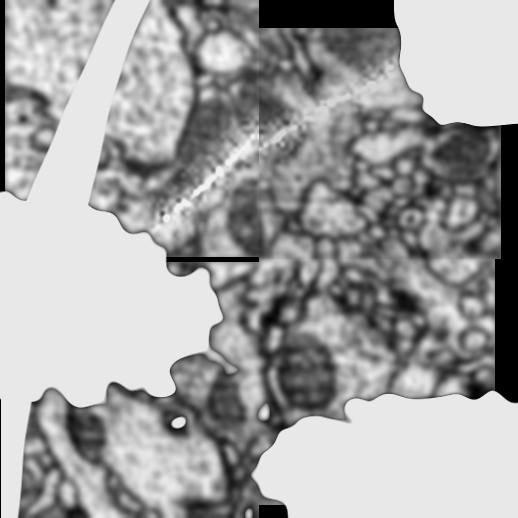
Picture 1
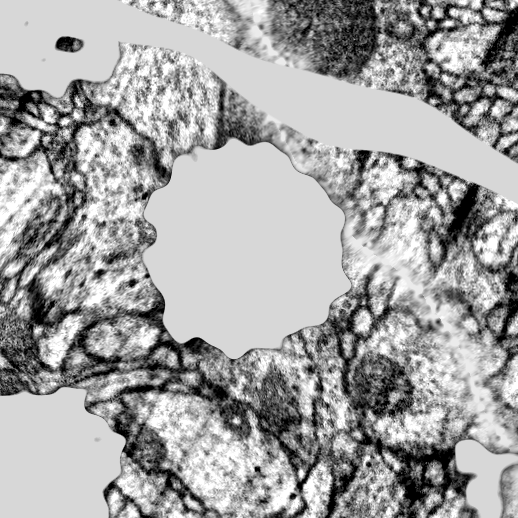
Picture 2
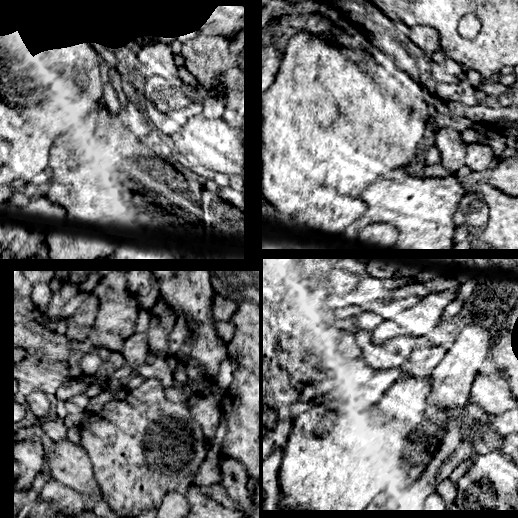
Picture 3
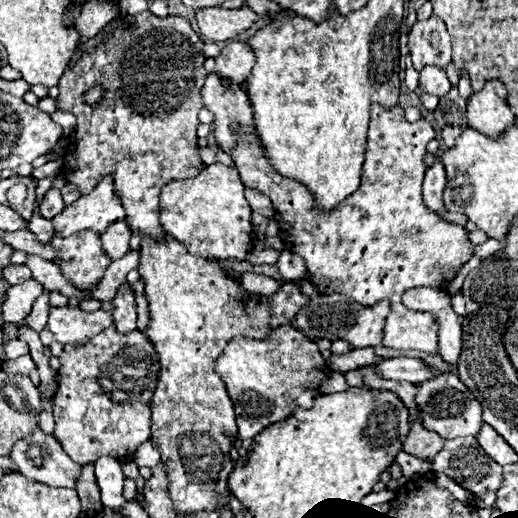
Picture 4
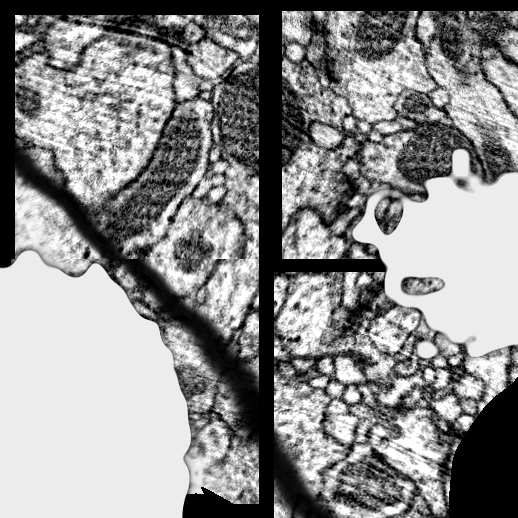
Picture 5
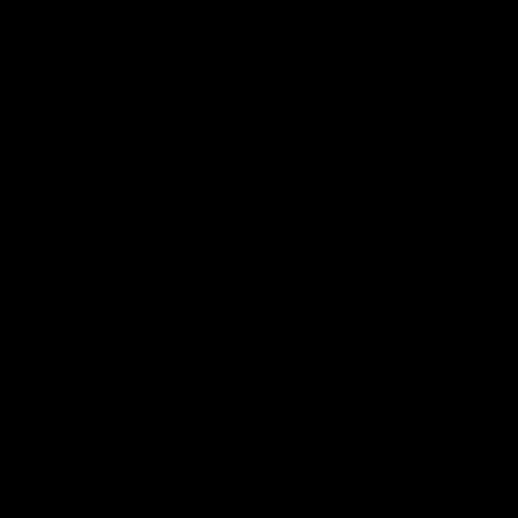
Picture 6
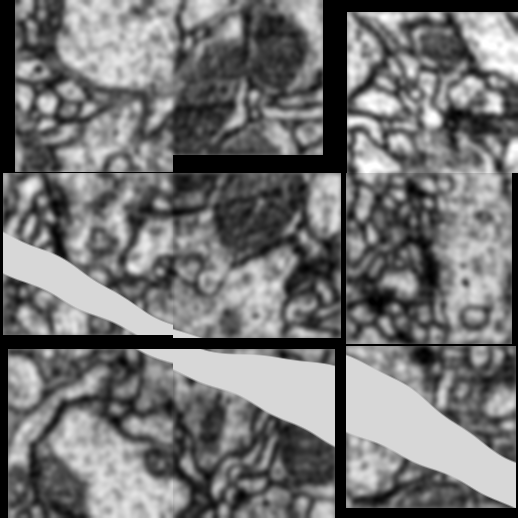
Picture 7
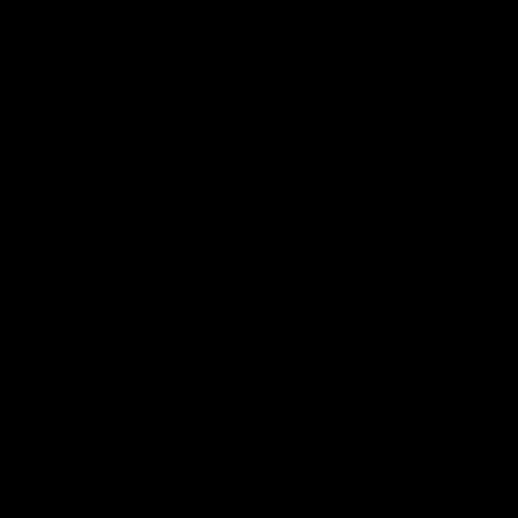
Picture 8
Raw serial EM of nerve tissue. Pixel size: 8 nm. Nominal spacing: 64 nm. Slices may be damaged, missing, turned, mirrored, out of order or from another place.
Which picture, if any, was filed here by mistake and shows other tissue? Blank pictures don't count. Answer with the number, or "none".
none

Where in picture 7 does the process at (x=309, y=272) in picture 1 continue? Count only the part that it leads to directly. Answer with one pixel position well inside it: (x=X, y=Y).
(x=355, y=245)

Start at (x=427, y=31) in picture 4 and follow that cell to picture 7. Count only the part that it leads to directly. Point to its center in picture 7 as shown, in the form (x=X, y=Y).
(x=47, y=103)

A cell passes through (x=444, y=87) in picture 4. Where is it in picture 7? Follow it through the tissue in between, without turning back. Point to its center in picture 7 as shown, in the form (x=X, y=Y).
(x=23, y=95)

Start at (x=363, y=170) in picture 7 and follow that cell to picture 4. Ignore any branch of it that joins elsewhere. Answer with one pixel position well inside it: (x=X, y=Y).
(x=96, y=211)

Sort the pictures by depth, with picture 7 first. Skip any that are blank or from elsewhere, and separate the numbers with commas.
7, 3, 1, 2, 5, 4

